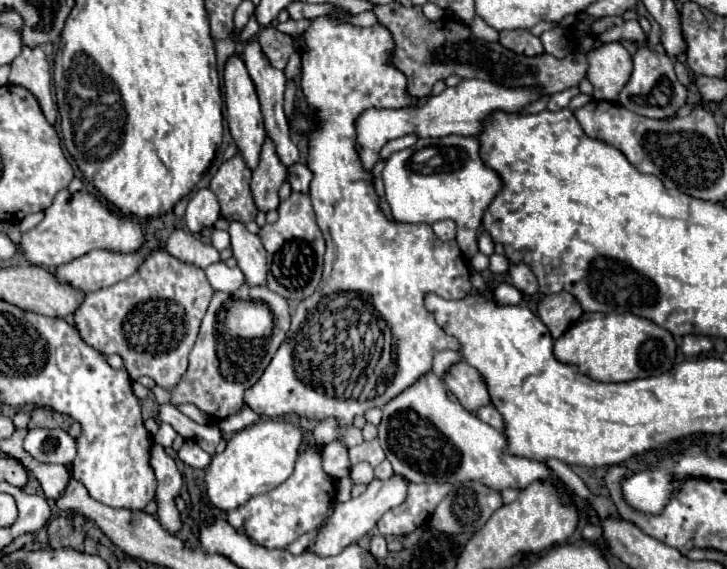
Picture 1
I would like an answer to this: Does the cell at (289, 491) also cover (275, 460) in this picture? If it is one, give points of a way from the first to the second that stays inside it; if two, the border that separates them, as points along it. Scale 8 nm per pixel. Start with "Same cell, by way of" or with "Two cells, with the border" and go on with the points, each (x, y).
Two cells, with the border (250, 500), (250, 498), (267, 494), (270, 490), (275, 490), (280, 484), (283, 484), (294, 472), (299, 453), (303, 451), (305, 445), (310, 444)

